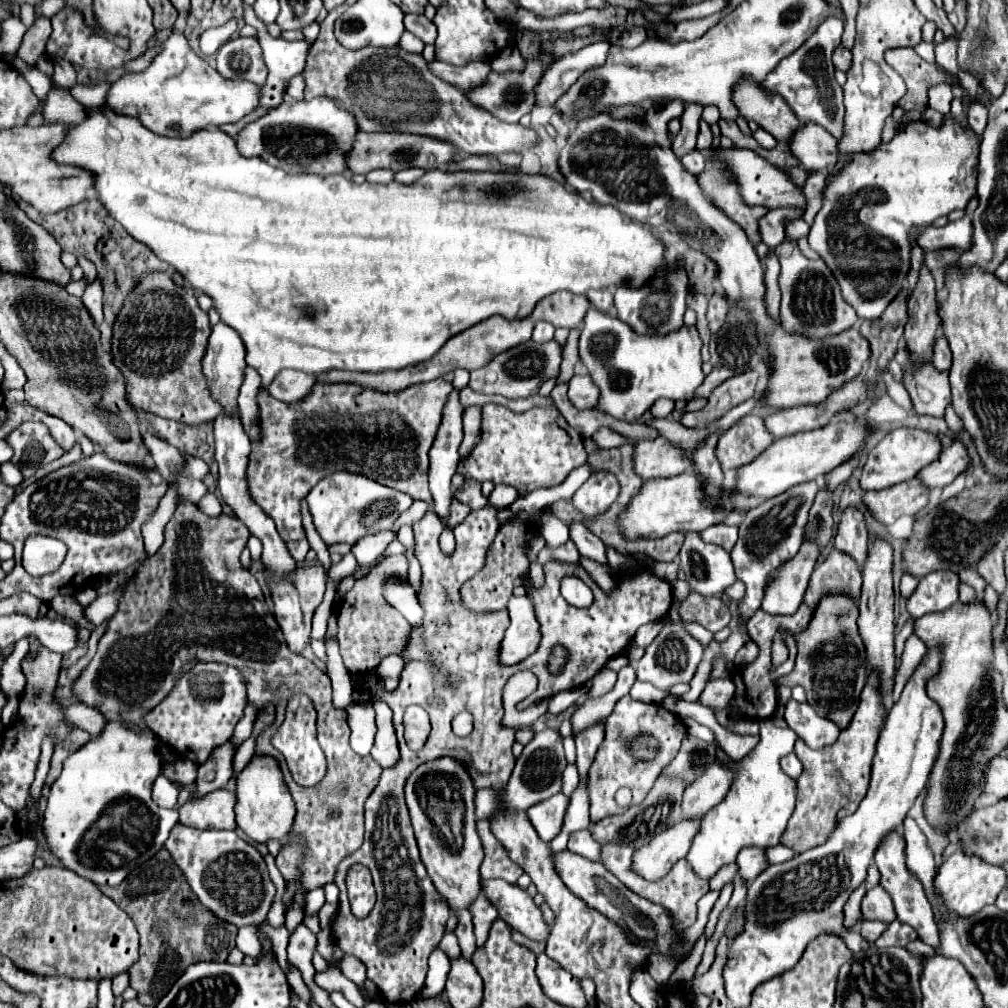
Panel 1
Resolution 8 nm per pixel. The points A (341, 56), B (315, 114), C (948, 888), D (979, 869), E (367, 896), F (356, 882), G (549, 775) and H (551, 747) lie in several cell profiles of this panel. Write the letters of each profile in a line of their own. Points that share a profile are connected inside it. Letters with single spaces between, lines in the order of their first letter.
A
B
C D
E F
G H

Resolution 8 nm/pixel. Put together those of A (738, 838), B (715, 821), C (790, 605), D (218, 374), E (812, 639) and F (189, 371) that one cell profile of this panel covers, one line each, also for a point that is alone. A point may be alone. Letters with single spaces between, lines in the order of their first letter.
A B
C
D
E
F

